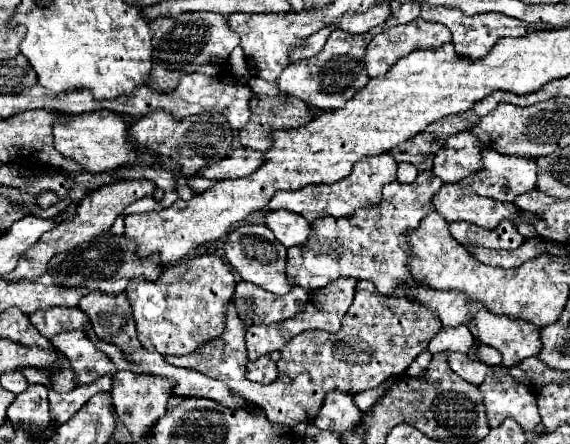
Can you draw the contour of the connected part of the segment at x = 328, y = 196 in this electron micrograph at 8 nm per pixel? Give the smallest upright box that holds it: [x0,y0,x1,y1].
[268,153,396,221]

